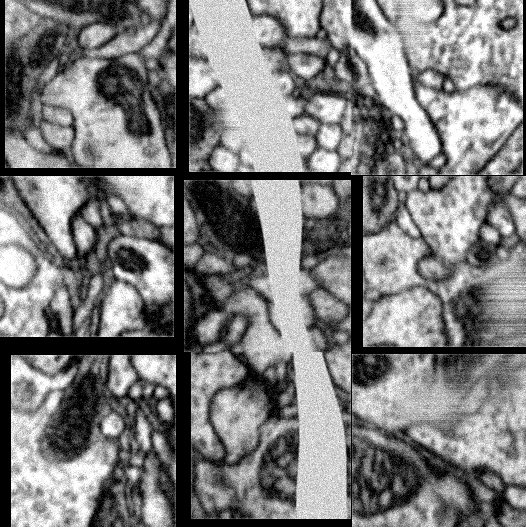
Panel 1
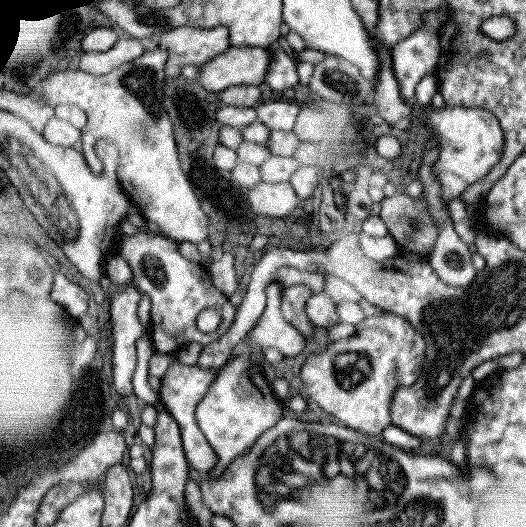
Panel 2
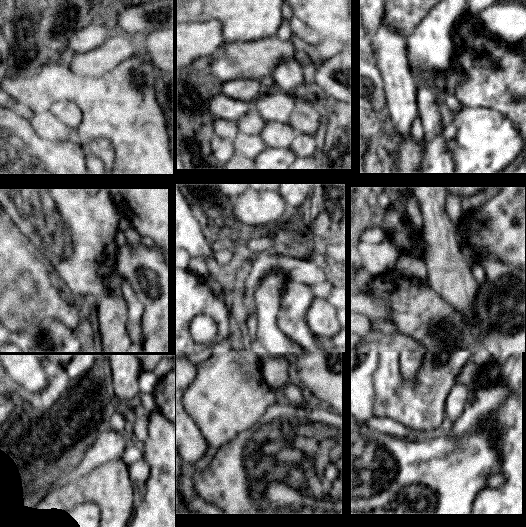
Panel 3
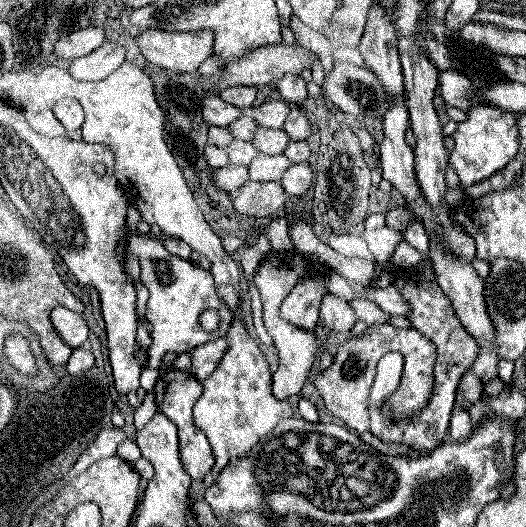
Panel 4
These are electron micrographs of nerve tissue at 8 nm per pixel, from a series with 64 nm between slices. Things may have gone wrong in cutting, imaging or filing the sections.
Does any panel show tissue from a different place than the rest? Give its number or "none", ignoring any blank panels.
none

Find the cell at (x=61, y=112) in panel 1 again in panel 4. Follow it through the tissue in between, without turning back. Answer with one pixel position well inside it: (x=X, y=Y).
(x=72, y=117)

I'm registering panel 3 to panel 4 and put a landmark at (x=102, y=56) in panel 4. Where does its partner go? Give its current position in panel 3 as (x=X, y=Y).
(x=99, y=54)

